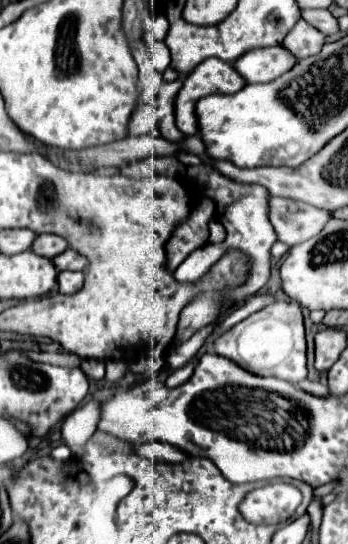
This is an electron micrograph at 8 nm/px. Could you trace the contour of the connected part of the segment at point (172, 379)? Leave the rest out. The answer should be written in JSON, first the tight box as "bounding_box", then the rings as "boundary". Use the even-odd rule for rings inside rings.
{"bounding_box":[165,362,195,388],"boundary":[[[191,362],[191,364],[187,364],[187,366],[183,366],[183,368],[175,370],[175,372],[165,380],[165,386],[167,386],[167,388],[173,388],[173,386],[183,384],[183,382],[193,374],[193,368],[195,368],[195,364]]]}

